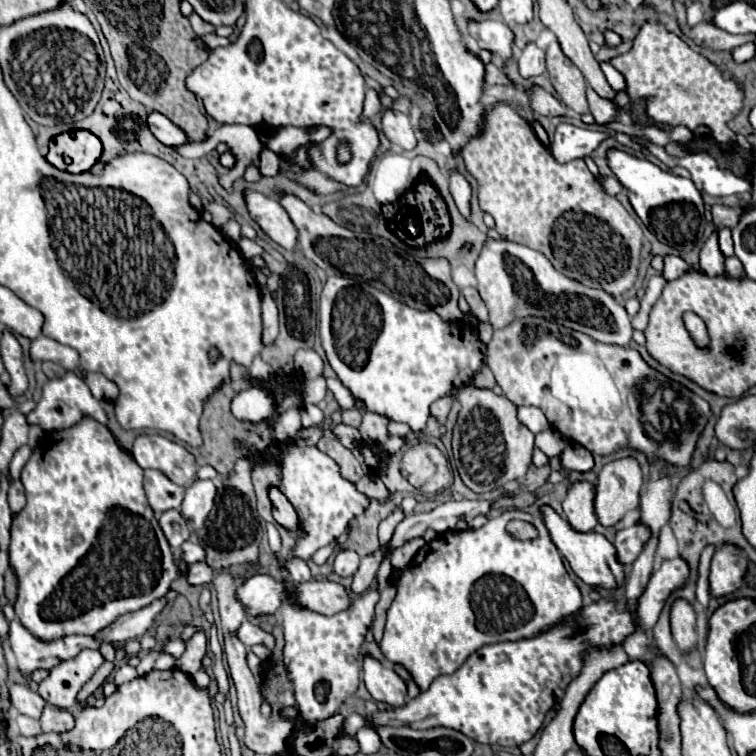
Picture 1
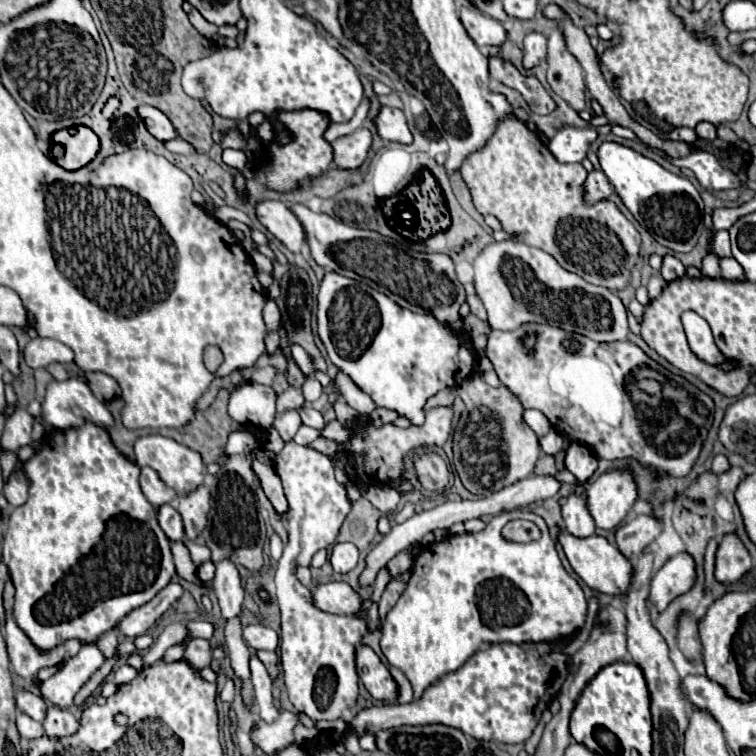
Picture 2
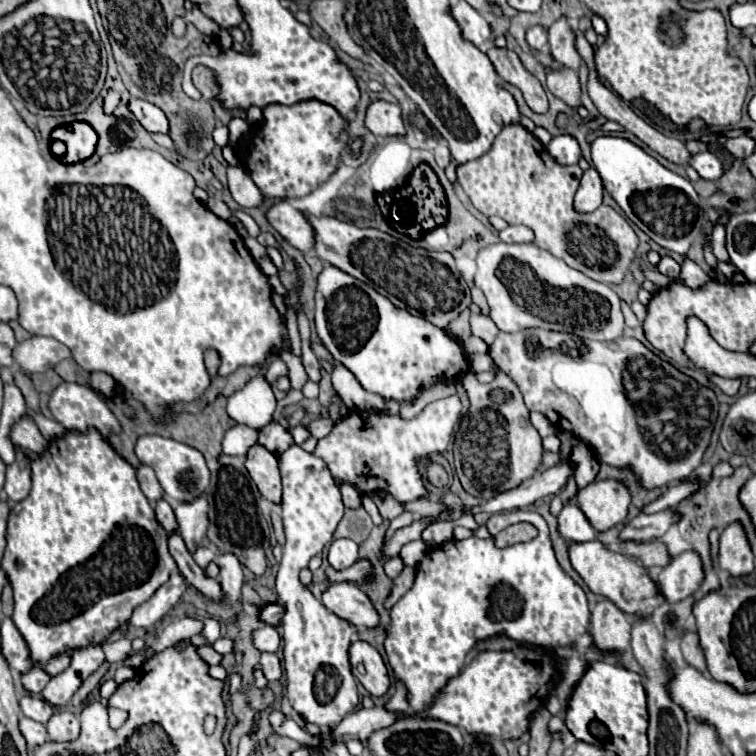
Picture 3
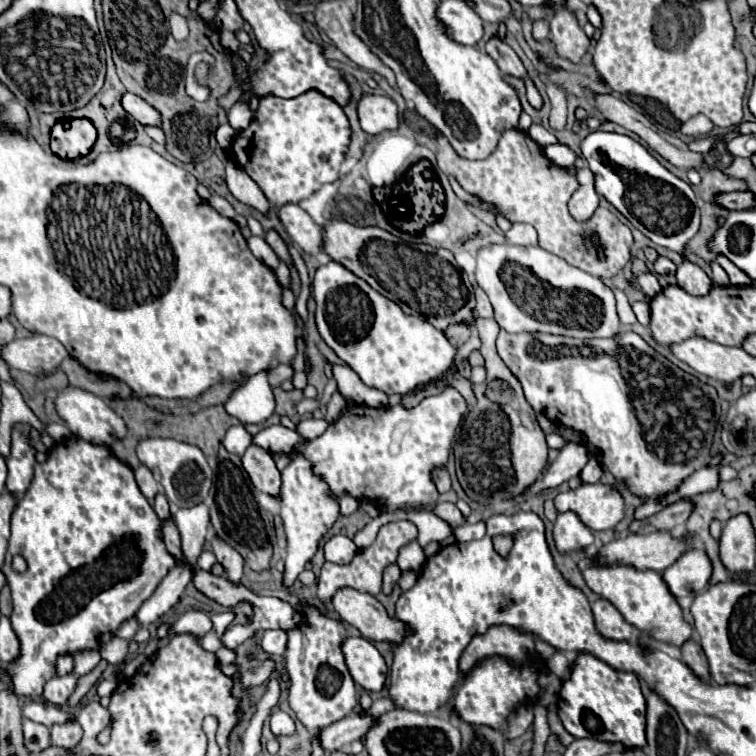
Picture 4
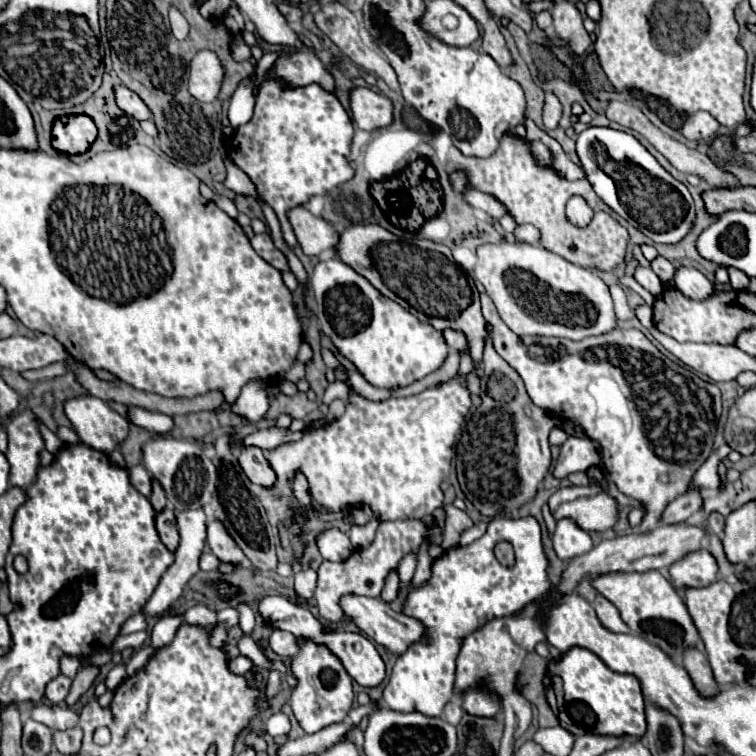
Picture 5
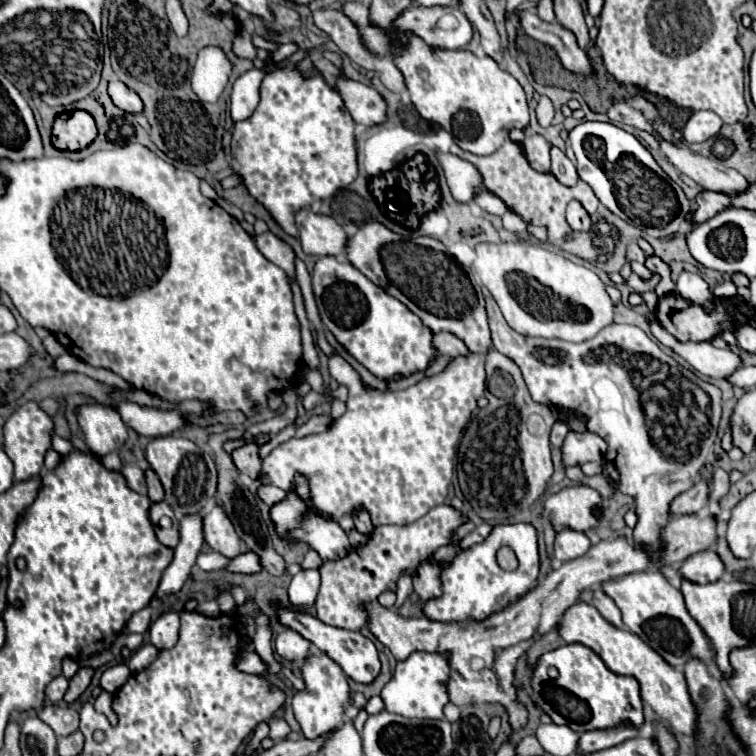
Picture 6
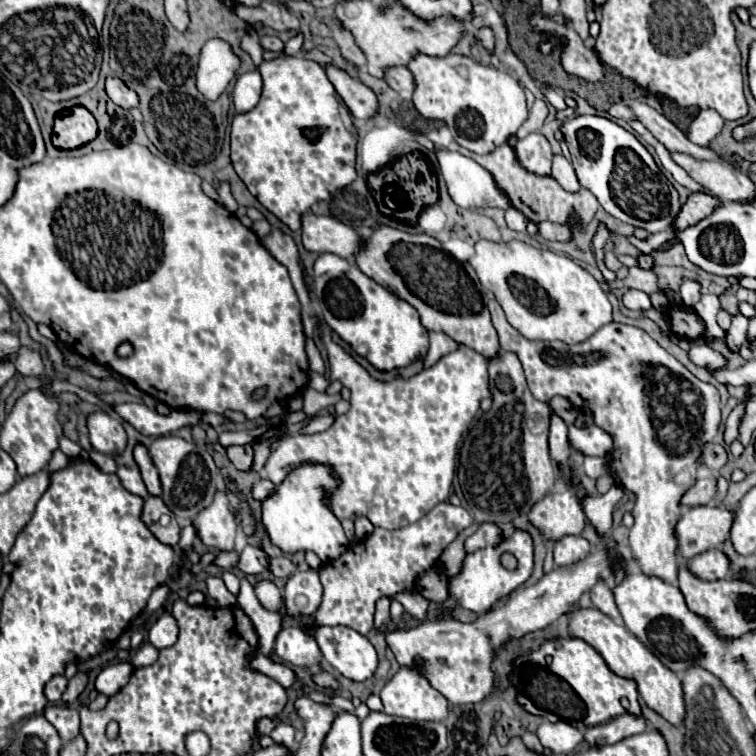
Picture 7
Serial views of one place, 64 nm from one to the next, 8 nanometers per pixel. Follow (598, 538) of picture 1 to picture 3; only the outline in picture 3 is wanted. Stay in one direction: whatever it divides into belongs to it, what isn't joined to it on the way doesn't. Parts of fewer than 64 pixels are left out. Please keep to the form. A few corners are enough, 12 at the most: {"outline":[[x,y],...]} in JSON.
{"outline":[[600,540],[570,542],[574,570],[626,614],[664,602],[646,570]]}

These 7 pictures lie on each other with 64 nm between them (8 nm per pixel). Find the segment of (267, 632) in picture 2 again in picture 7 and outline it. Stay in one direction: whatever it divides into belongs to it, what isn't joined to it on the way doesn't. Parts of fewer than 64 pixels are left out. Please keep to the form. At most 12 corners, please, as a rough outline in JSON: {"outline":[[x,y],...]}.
{"outline":[[302,628],[276,636],[276,654],[294,666],[322,664],[316,640]]}

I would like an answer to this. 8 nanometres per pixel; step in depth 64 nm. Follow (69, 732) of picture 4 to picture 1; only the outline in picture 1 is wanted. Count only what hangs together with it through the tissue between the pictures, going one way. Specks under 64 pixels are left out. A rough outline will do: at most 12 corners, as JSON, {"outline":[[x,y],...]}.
{"outline":[[52,704],[42,710],[42,732],[66,732],[74,728],[68,710]]}

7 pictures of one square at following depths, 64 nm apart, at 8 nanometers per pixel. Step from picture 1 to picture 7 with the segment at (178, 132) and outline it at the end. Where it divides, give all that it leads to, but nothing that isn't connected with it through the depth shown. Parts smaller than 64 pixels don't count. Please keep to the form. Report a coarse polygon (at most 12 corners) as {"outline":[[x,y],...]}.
{"outline":[[106,78],[106,94],[124,110],[140,104],[120,78]]}

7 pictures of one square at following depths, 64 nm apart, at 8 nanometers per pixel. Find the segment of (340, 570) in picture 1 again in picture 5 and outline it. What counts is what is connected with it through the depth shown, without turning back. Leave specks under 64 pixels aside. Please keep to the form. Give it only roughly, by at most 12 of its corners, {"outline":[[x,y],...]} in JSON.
{"outline":[[332,528],[318,536],[324,560],[344,562],[354,546]]}

